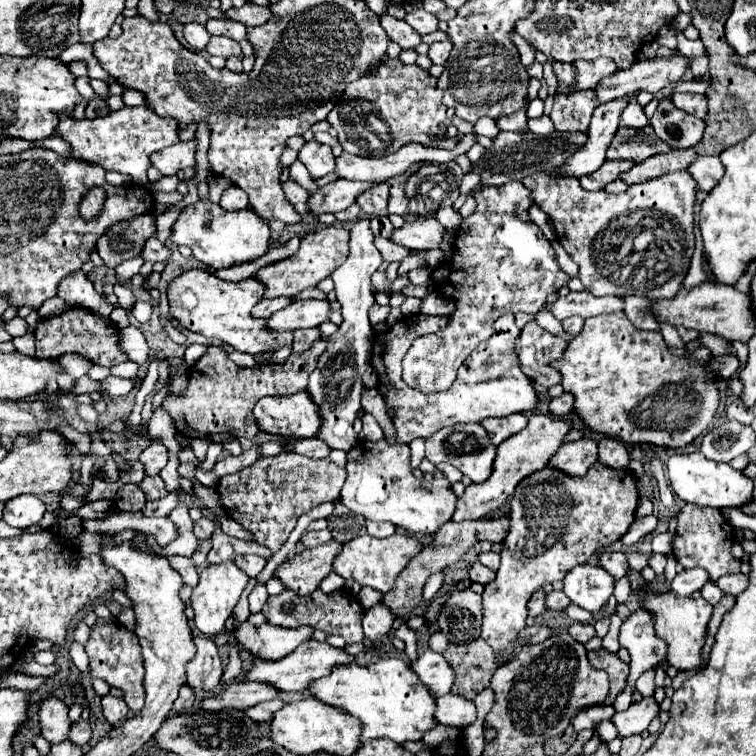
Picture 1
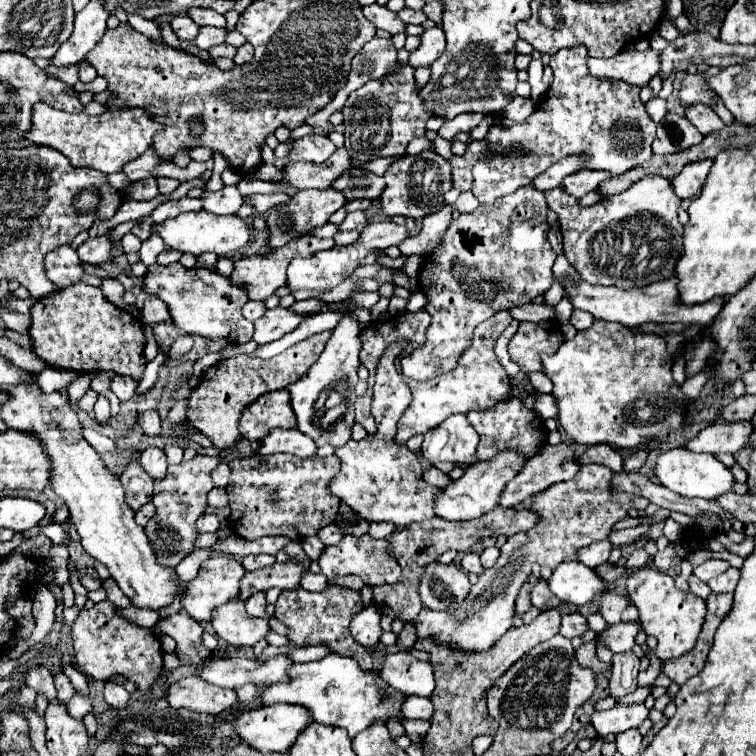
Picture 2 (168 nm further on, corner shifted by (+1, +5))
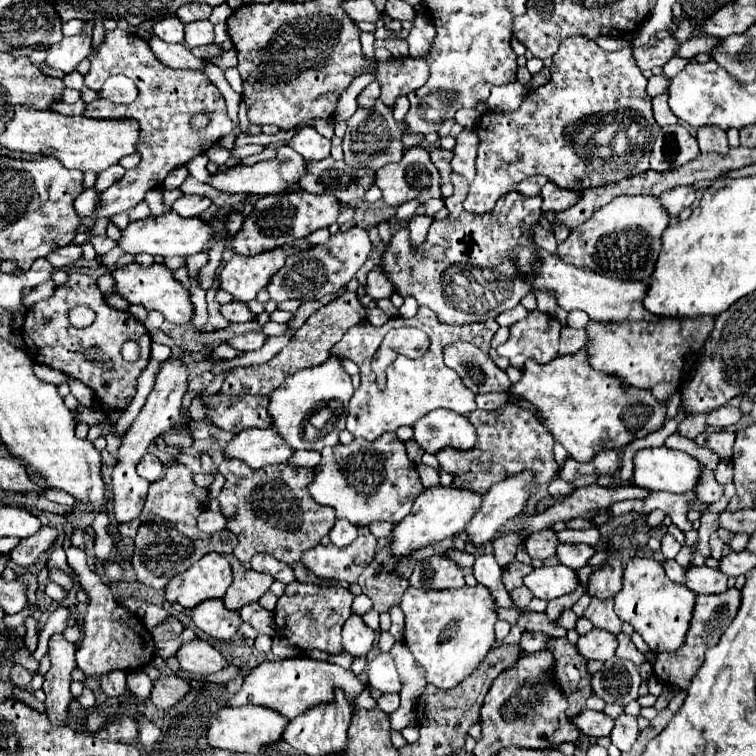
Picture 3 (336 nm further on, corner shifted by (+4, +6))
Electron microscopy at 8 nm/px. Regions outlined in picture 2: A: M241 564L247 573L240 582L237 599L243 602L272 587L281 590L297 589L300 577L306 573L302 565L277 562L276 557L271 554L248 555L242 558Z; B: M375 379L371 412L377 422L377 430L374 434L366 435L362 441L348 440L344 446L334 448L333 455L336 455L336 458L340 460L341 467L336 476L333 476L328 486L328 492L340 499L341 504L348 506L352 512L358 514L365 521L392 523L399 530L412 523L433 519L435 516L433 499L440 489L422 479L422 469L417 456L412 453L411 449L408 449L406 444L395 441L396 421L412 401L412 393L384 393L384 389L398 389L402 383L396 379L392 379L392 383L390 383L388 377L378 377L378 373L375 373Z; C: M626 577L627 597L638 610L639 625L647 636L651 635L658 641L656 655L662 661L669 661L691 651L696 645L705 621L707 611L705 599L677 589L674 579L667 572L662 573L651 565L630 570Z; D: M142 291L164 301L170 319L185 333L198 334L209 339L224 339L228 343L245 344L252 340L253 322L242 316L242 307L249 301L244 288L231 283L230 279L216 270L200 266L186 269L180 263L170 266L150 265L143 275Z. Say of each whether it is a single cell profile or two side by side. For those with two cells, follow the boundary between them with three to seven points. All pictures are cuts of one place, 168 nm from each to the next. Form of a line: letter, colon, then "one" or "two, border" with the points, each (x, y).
A: two, border (277, 562), (262, 567), (247, 572)
B: one
C: one
D: one

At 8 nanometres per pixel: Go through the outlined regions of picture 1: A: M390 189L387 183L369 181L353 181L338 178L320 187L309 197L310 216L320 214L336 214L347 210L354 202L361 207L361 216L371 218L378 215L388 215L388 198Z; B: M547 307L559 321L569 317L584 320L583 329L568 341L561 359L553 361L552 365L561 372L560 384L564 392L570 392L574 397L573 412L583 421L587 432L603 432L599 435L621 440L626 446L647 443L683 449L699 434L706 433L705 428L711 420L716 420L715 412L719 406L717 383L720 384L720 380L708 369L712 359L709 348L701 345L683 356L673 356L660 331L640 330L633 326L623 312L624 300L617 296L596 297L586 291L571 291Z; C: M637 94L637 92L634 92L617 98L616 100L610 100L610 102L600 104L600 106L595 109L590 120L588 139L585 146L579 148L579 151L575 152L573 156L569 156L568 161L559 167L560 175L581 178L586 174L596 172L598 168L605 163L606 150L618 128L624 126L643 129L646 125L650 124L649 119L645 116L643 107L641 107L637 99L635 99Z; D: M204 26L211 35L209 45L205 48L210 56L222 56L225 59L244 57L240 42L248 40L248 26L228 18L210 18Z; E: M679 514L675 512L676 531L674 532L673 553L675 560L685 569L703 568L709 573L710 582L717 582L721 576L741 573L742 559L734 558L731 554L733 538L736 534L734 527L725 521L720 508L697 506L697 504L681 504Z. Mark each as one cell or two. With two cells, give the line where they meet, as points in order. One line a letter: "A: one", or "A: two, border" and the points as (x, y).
A: two, border (377, 183), (375, 186), (363, 191), (356, 198), (356, 201)
B: two, border (622, 311), (599, 314), (584, 320)
C: two, border (634, 98), (629, 101), (620, 113), (619, 122), (621, 125)
D: two, border (211, 35), (224, 35), (239, 42)
E: one

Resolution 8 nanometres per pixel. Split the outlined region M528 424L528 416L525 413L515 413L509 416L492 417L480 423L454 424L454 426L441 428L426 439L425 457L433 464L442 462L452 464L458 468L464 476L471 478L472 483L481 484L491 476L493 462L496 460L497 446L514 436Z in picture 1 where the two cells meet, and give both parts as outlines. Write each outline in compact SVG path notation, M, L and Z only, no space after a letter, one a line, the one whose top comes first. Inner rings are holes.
M515 413L500 417L500 419L492 417L480 423L491 437L493 445L499 446L509 436L514 436L514 434L525 428L525 425L528 424L528 416L525 413Z
M481 423L454 424L451 427L441 428L439 432L434 432L426 439L425 457L428 460L435 465L442 462L452 464L475 484L485 483L491 476L496 455L497 446L493 445L491 437Z

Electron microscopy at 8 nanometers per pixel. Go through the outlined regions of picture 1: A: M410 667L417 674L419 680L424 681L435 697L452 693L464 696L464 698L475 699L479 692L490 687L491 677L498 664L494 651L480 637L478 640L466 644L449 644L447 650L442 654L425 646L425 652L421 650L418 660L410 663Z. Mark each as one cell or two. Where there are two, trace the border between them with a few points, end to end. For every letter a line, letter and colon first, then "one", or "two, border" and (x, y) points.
A: two, border (442, 654), (455, 673), (455, 679), (451, 687), (452, 692)

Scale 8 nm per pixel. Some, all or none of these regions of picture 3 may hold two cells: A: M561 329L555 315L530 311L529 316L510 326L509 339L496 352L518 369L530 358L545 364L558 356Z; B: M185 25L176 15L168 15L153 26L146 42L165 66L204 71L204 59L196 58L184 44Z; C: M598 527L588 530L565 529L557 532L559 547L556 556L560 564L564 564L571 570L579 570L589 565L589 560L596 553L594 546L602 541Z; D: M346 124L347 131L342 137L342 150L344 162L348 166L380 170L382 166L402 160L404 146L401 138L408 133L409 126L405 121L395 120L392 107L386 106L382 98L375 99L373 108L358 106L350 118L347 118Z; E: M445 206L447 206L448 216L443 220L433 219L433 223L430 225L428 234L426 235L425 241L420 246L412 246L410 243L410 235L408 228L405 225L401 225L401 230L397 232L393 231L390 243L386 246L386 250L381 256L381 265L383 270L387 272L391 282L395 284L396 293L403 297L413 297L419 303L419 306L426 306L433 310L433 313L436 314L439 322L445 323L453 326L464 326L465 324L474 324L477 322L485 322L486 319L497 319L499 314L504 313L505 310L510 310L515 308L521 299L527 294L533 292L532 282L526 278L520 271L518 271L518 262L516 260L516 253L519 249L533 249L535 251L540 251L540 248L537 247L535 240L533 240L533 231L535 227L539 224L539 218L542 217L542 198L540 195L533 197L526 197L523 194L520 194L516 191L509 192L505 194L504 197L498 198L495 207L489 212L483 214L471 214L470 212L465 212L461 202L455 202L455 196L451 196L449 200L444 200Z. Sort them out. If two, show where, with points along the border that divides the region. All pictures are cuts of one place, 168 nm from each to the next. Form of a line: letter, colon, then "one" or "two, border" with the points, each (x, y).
A: one
B: two, border (152, 31), (164, 41), (183, 43)
C: two, border (560, 543), (581, 542), (593, 546)
D: one
E: one

